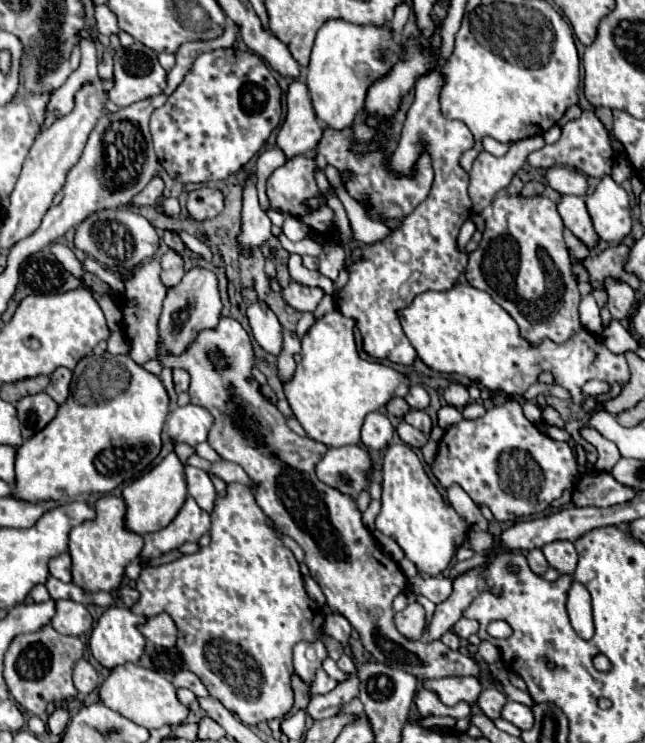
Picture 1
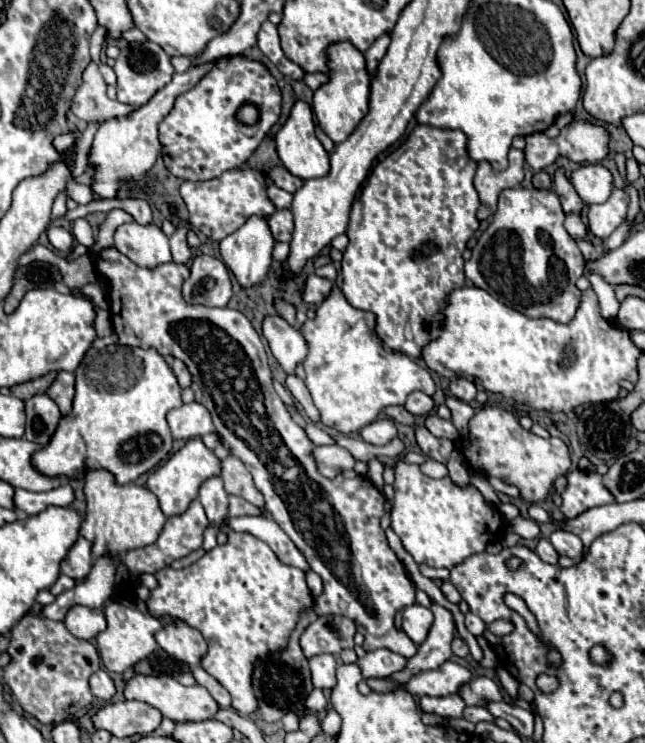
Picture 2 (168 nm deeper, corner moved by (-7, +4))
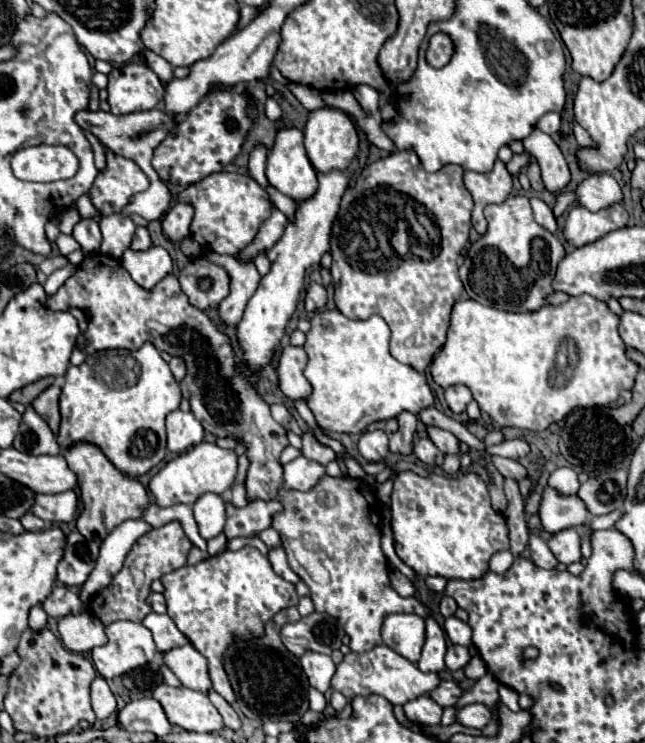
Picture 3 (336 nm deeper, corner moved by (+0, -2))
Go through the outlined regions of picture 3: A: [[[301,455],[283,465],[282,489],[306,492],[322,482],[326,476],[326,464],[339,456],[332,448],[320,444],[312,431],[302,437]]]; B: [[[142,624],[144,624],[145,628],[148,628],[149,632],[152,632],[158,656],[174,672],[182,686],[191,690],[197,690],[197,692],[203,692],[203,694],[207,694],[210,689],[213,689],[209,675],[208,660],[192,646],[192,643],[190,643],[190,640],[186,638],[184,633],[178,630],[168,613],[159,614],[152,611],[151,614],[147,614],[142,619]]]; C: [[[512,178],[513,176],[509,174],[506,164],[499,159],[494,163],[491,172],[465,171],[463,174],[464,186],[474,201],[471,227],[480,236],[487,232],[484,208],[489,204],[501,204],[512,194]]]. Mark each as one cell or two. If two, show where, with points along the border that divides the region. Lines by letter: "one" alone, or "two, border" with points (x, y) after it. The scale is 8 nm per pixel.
A: two, border (301, 455), (313, 460), (324, 466)
B: two, border (189, 643), (169, 649), (160, 656)
C: one

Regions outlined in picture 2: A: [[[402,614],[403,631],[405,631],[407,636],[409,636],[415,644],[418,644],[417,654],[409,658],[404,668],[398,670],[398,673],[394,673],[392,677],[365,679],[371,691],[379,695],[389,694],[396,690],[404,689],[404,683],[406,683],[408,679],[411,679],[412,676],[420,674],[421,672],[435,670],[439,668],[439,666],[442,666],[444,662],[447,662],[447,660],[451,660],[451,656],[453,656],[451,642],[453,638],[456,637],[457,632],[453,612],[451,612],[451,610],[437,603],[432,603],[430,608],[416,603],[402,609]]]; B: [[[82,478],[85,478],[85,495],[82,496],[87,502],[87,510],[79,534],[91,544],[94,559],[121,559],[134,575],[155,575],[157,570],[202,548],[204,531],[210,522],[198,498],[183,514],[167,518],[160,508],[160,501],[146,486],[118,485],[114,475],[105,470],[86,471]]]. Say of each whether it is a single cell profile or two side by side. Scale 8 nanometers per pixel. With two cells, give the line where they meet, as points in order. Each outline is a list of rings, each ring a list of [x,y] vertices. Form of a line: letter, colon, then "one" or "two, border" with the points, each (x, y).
A: two, border (430, 608), (433, 616), (432, 623), (426, 637), (418, 645)
B: two, border (167, 518), (153, 541), (148, 545), (128, 550), (120, 558)

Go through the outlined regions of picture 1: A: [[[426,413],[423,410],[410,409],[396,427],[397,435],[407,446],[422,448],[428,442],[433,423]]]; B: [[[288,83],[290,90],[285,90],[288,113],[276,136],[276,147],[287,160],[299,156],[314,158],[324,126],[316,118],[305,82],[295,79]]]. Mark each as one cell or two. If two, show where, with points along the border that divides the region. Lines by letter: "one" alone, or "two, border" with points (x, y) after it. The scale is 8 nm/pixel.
A: two, border (402, 419), (415, 427), (427, 436)
B: one

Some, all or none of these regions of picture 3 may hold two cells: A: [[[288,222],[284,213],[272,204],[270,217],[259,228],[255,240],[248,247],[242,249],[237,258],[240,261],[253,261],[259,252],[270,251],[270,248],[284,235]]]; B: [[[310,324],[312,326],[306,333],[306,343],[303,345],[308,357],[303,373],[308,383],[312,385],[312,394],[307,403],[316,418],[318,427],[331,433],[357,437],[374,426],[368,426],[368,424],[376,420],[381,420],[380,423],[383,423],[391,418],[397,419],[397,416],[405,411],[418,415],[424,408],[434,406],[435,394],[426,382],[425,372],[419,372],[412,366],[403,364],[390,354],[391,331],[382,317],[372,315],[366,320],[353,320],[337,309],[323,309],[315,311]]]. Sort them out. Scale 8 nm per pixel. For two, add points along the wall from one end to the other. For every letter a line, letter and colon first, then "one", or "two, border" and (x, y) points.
A: one
B: one

